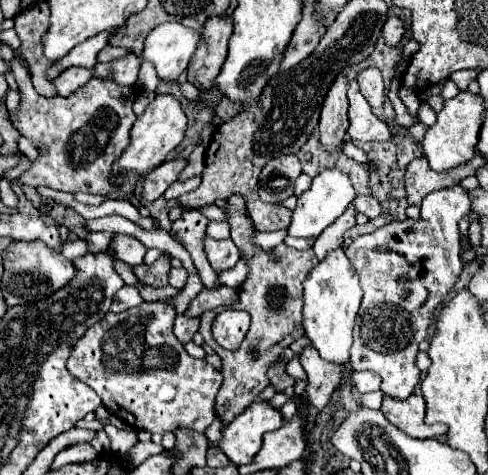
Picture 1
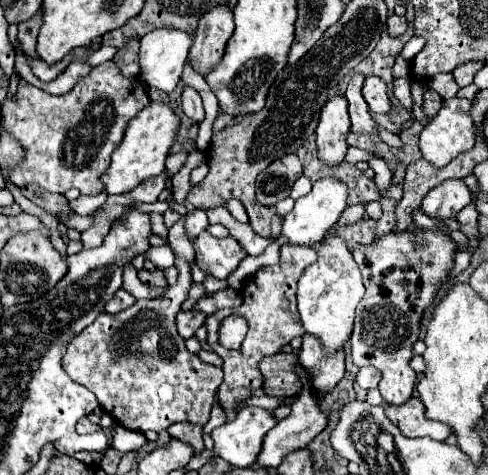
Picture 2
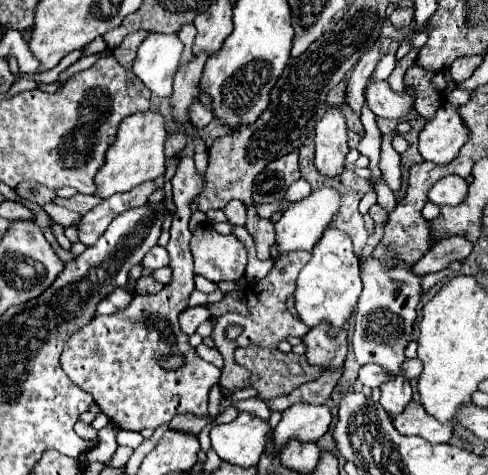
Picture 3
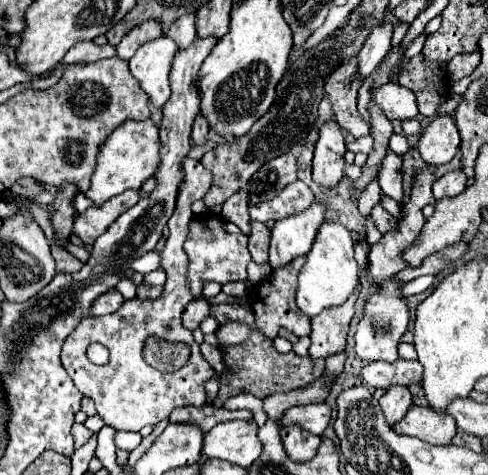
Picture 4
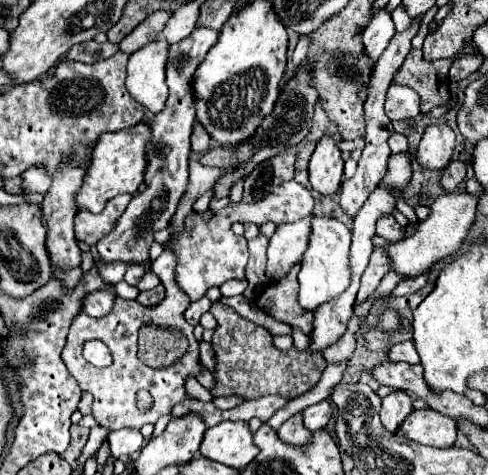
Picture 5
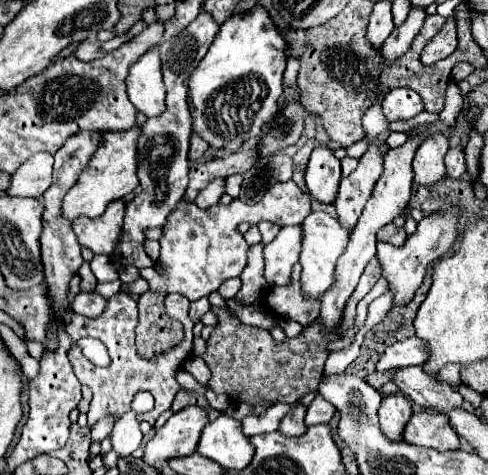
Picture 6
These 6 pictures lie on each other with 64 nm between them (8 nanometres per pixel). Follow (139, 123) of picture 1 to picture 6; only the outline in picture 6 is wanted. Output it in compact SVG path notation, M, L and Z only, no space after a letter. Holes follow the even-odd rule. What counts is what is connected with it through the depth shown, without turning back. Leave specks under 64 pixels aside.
M134 126L126 132L106 132L102 138L104 140L90 158L88 168L80 174L76 186L64 196L62 208L68 220L74 220L78 216L90 216L90 218L102 216L112 200L134 192L134 188L140 184L136 176L136 164L138 164L136 140L140 138L140 126Z

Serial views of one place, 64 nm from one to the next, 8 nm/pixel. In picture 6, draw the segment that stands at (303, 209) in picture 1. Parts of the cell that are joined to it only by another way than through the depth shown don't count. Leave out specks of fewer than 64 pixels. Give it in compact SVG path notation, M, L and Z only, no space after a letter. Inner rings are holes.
M282 226L278 236L264 246L264 278L272 286L282 286L290 282L292 266L300 256L300 226Z

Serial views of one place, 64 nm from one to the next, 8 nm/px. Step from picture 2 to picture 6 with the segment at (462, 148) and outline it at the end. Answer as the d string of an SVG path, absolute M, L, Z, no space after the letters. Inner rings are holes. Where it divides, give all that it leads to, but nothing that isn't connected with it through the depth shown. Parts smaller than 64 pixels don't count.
M436 132L428 136L416 150L414 156L414 182L432 184L444 176L444 156L450 148L450 136Z

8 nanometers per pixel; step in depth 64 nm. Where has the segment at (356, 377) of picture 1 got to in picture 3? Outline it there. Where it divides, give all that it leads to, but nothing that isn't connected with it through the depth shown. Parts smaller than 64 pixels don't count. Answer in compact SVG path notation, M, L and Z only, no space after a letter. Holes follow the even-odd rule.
M366 364L360 368L360 376L358 380L368 386L368 388L376 388L380 384L384 384L388 380L388 374L384 368L380 368L378 364Z

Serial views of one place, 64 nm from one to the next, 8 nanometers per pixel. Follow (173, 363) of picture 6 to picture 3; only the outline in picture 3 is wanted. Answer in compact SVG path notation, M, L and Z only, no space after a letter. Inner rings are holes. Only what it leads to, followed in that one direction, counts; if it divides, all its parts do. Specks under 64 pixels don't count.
M182 156L180 166L172 178L174 186L174 204L176 204L176 214L174 222L170 228L170 242L166 246L170 254L170 268L172 268L172 282L166 284L166 288L154 296L135 295L126 310L120 310L110 316L94 316L92 322L84 328L80 328L76 334L68 338L68 344L64 346L64 352L60 356L62 370L70 376L74 384L78 384L82 390L90 392L100 406L100 410L122 430L134 430L140 432L144 428L156 430L162 424L170 424L170 420L178 414L192 414L192 416L208 416L208 394L210 390L218 384L220 380L220 370L194 352L188 344L188 336L180 330L178 326L178 314L186 308L188 296L194 290L194 272L192 272L192 252L188 252L190 236L192 232L188 230L188 220L190 220L190 202L194 196L200 194L202 190L202 176L196 174L196 167L193 157ZM164 356L182 356L184 364L174 370L166 372L158 360Z

